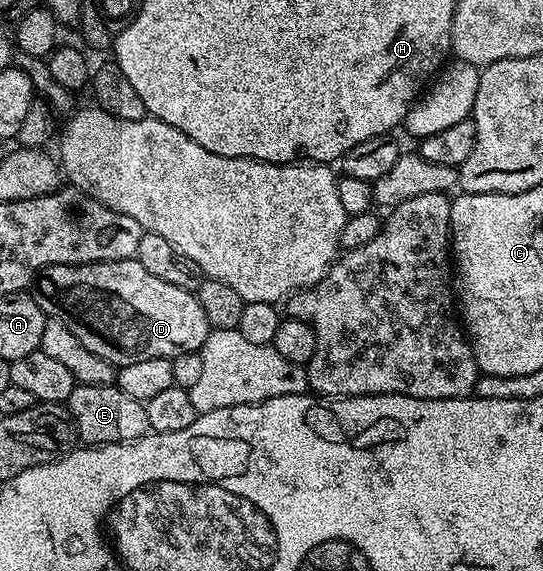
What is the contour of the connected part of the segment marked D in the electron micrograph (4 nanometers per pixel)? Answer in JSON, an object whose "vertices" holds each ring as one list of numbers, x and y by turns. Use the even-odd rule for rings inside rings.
{"vertices":[[135,258,98,262,97,264,55,264,49,268,44,268,38,273,31,285,30,295,38,302,38,306,44,311,47,319,62,322,62,326,66,326,66,330,70,330,70,334,74,334,74,338,78,338,78,342,82,342,82,346,94,350,94,354,98,354,98,358,106,358,113,366,130,366,130,362,143,362,145,358,166,358,171,360,172,357,181,356,187,352,199,352,210,331,208,319,202,310,202,306,198,306,198,298,195,292,187,292,178,286,170,286,170,282,162,282,162,278,154,278,154,274,147,272]]}

